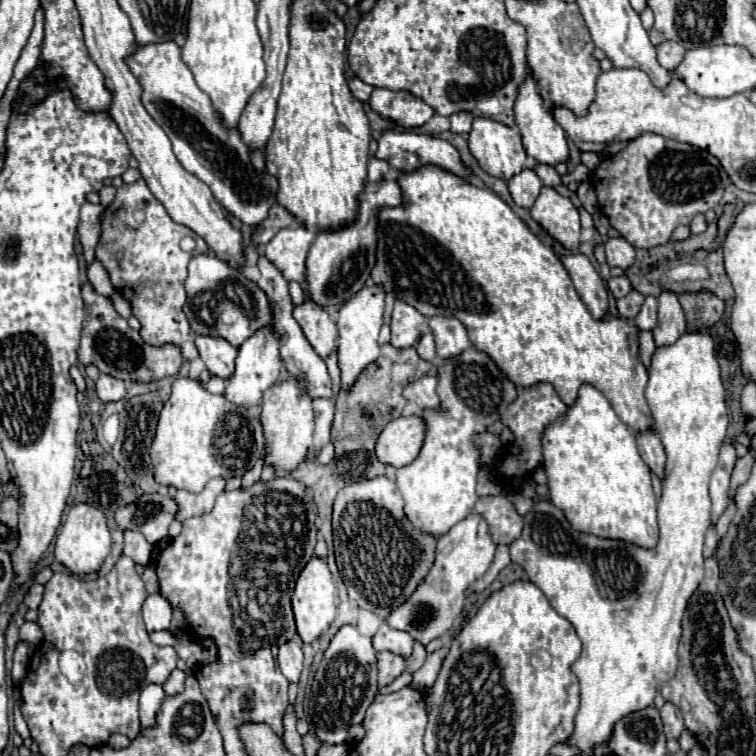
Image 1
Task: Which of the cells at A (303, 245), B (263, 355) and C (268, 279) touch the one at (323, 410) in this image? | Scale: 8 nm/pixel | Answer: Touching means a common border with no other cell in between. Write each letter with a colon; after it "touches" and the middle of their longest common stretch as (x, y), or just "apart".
A: apart
B: apart
C: touches (322, 397)

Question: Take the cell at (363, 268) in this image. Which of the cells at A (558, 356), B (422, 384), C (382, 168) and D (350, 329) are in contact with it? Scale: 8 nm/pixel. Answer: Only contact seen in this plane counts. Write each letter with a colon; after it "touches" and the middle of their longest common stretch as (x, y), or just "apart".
A: touches (377, 222)
B: apart
C: touches (383, 179)
D: touches (351, 297)

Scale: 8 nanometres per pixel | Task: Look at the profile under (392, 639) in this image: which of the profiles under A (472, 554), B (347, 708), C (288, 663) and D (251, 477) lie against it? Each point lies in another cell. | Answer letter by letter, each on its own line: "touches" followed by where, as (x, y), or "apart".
A: touches (400, 629)
B: touches (373, 647)
C: apart
D: apart

